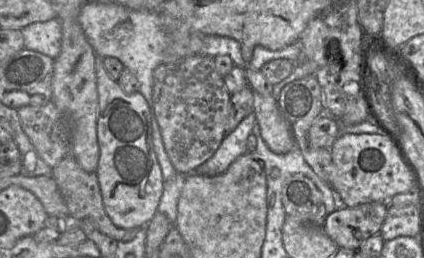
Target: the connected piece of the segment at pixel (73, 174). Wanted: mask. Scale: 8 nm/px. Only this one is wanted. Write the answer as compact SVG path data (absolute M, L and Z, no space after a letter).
M70 154L66 155L55 167L52 168L51 177L55 180L58 186L58 189L67 205L69 214L75 219L91 219L100 232L116 241L128 242L136 237L140 228L123 229L112 223L104 209L96 174L84 171Z

